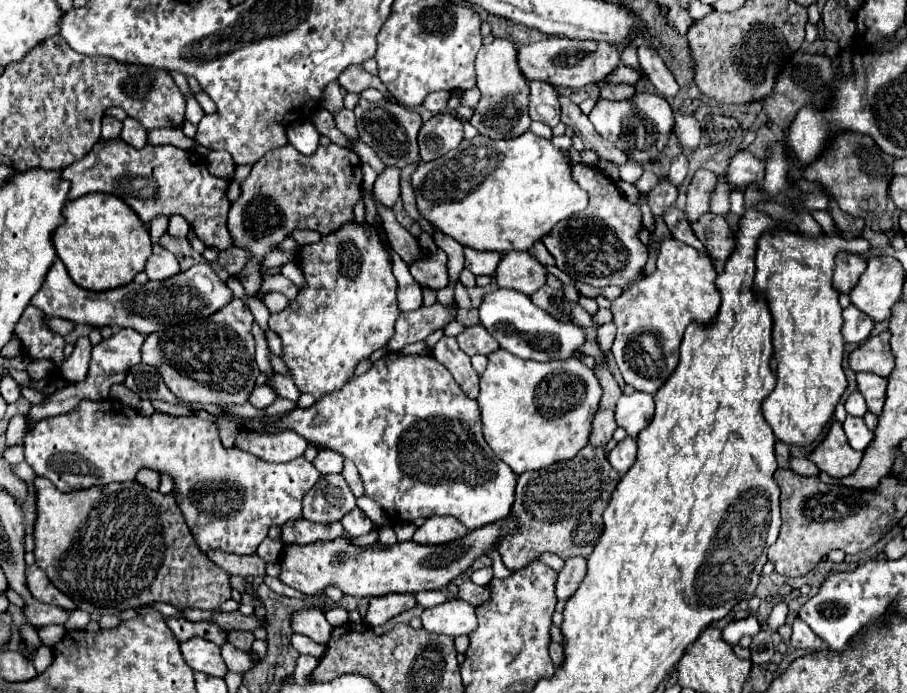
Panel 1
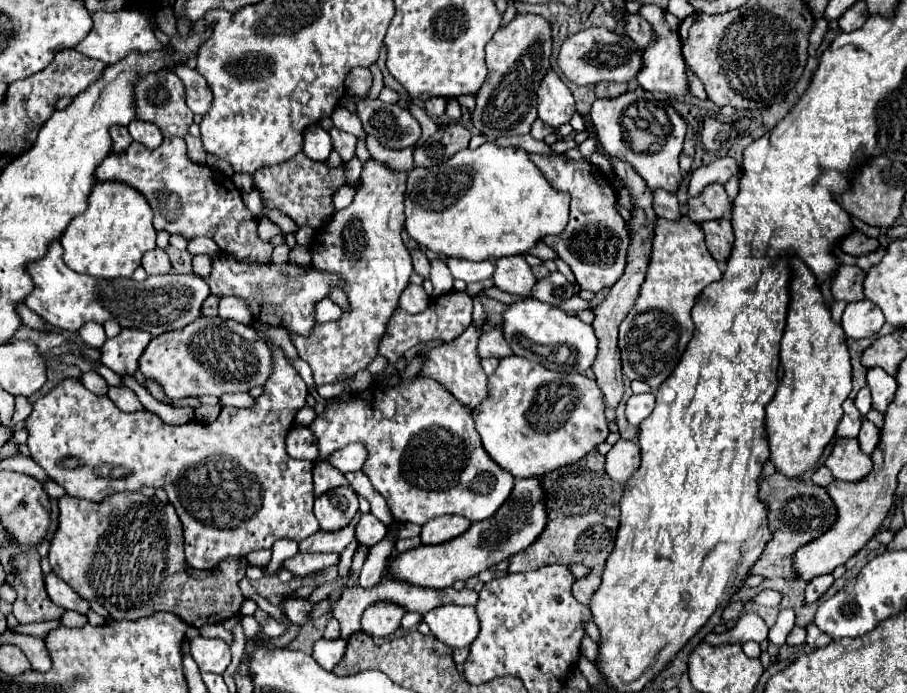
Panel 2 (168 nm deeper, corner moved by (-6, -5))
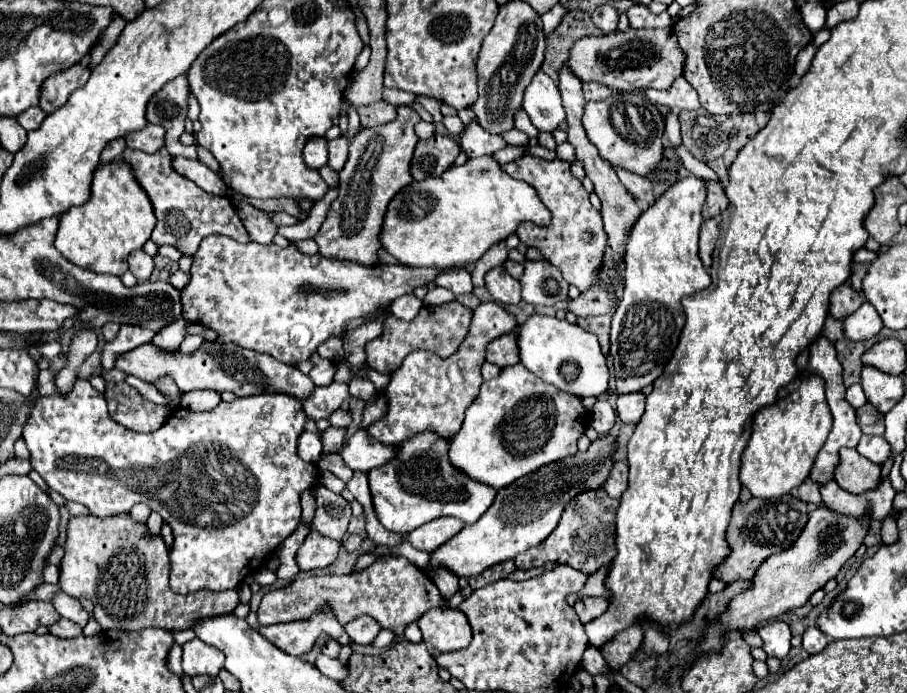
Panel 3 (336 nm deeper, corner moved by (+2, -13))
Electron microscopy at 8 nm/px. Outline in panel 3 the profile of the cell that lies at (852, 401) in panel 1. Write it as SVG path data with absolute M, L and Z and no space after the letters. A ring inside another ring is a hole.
M856 383L856 385L848 387L848 391L846 391L846 399L848 399L848 403L850 403L854 409L862 407L864 403L868 403L868 399L866 399L864 389L862 389L862 385L860 385L860 383Z

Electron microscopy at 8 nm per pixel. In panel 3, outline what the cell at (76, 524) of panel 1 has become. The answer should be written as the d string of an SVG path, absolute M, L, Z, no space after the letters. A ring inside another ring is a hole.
M122 515L122 517L108 517L108 519L100 519L100 517L72 517L70 523L68 523L68 539L66 539L66 555L60 563L60 587L66 595L70 597L76 597L76 599L82 599L86 597L88 601L94 603L94 619L102 625L104 631L110 631L110 629L120 629L120 631L140 631L140 629L146 629L146 627L158 627L158 629L168 629L168 631L180 631L180 629L192 629L196 625L198 619L202 617L216 617L216 615L228 615L232 613L240 599L238 599L238 593L236 591L222 591L222 593L214 593L214 591L198 591L198 593L192 593L192 595L176 595L170 587L168 587L168 573L170 573L170 565L168 565L168 547L164 543L164 539L158 535L158 537L150 537L148 535L148 529L146 525L140 525L140 523L134 523L128 515Z

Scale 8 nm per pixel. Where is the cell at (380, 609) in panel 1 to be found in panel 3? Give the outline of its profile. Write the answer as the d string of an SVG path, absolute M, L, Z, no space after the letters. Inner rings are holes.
M368 615L350 621L344 629L346 629L348 637L358 645L370 645L376 639L376 635L380 633L380 625Z

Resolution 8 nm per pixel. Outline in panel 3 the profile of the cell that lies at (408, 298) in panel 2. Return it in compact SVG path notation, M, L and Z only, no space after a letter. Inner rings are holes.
M404 295L404 297L398 297L392 307L390 307L390 313L398 319L404 319L404 321L412 321L418 311L422 309L422 301L416 299L414 295Z

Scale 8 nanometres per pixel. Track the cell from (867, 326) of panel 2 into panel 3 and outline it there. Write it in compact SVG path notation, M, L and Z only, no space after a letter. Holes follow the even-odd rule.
M864 301L860 305L858 311L854 311L850 317L846 317L842 321L846 337L852 341L862 341L862 339L870 339L876 337L880 333L880 329L884 327L880 321L880 315L876 313L876 309Z

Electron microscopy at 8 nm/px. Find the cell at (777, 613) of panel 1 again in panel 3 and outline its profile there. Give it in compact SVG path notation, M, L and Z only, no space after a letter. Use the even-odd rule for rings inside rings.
M772 621L772 623L764 625L764 627L760 627L758 633L760 633L762 641L764 641L764 651L770 657L782 659L782 657L788 655L790 647L792 647L790 645L792 635L790 635L790 629L788 629L788 625L784 621Z

